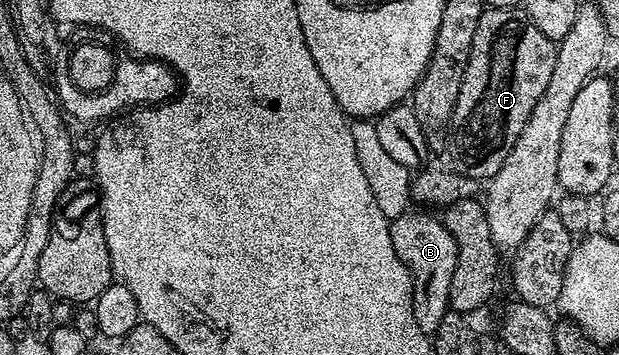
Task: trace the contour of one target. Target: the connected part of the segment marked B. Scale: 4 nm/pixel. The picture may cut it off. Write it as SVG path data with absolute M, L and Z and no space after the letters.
M408 210L395 220L390 221L391 237L393 238L393 250L397 250L397 258L405 262L405 266L411 275L413 290L413 318L417 318L417 326L422 332L434 334L437 326L441 326L441 318L449 311L451 299L449 298L449 286L453 282L453 270L457 266L457 246L453 242L453 234L445 227L438 215L427 210Z

